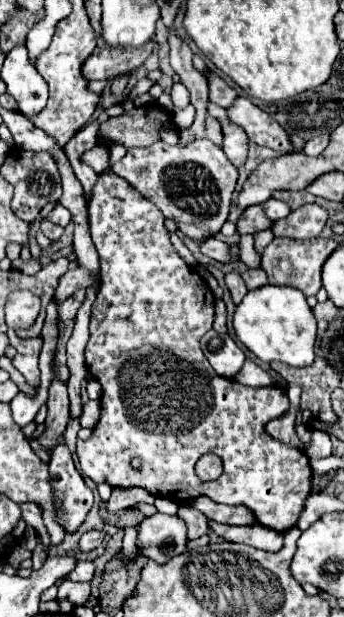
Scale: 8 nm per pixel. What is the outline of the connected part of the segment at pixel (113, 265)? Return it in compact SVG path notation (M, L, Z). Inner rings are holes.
M105 172L105 174L99 174L99 182L93 188L93 198L89 200L89 222L91 222L91 238L93 238L93 244L97 246L97 252L99 252L99 258L101 258L101 286L99 286L99 292L97 292L93 314L91 314L91 338L89 338L87 348L85 348L85 358L87 358L89 374L103 386L103 394L99 398L99 402L101 402L101 418L99 418L97 426L93 428L91 438L77 440L77 456L79 456L81 470L91 480L95 480L95 482L109 482L115 488L117 486L123 486L123 488L139 486L139 488L145 488L147 492L151 492L155 496L157 494L173 494L173 496L165 496L165 498L171 498L175 502L185 502L185 500L191 500L195 496L205 494L205 496L209 496L209 498L213 498L215 502L221 502L221 504L243 504L243 506L247 506L255 514L259 524L263 524L263 526L267 526L271 530L285 532L285 530L293 528L297 524L297 518L299 518L301 510L303 510L303 502L305 502L305 498L311 492L309 460L307 460L307 456L301 450L291 448L291 446L271 438L269 434L265 434L265 424L269 420L285 414L287 408L289 408L289 400L287 400L285 390L279 388L279 386L249 388L249 386L239 384L237 380L219 376L211 368L211 364L207 362L207 358L203 356L203 352L199 348L199 338L213 324L215 296L209 290L209 286L205 284L205 280L199 276L199 272L189 268L177 256L177 252L173 250L173 246L169 242L169 234L167 234L165 226L163 226L163 214L159 214L159 208L151 206L151 202L147 202L137 190L131 190L131 186L127 186L127 182L123 182L123 178L119 180L115 174ZM207 452L213 452L213 454L217 454L223 460L223 474L217 480L205 484L205 482L201 482L197 478L193 468L195 468L195 462L203 454L207 454ZM133 458L141 460L141 468L137 468L137 470L131 468L131 460Z

